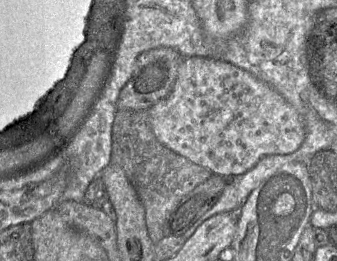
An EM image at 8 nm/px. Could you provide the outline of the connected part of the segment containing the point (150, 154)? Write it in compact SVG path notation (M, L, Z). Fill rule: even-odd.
M118 110L112 127L111 163L119 166L143 204L148 234L154 244L164 237L164 226L176 204L213 173L161 144L152 131L148 110Z

